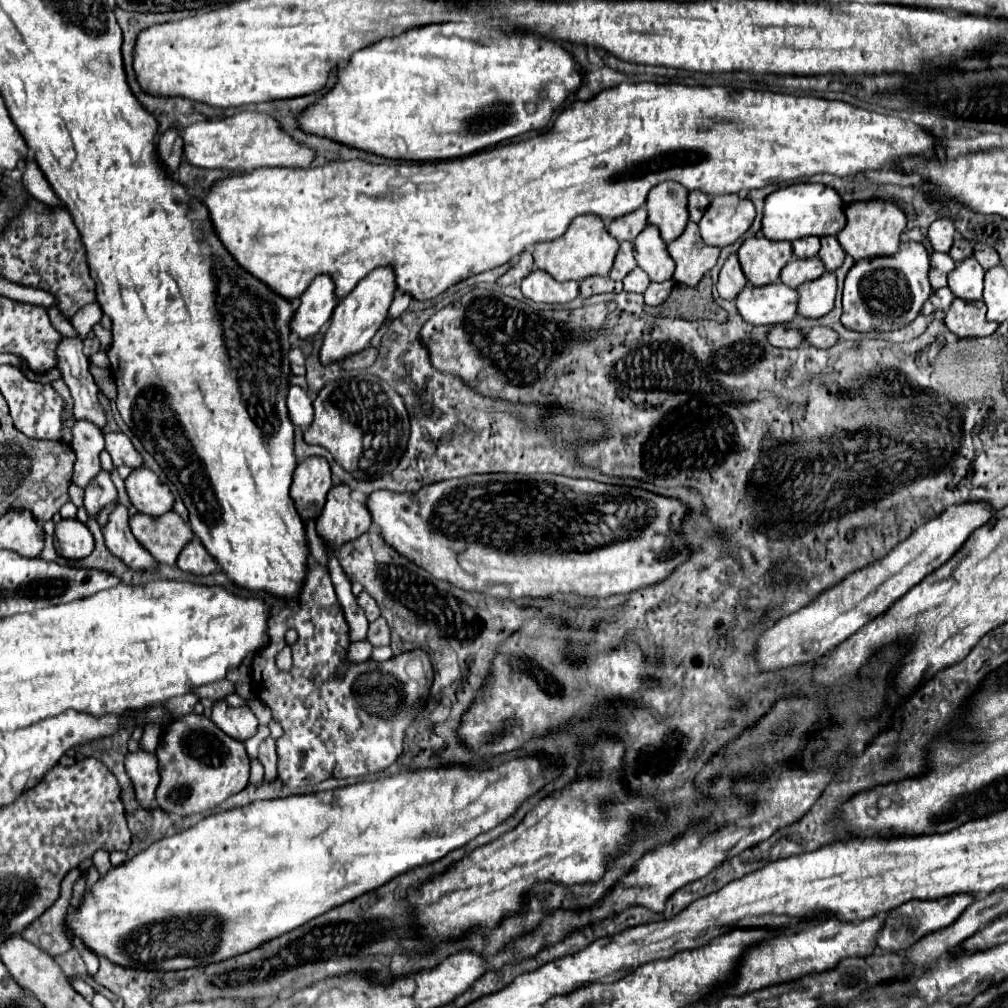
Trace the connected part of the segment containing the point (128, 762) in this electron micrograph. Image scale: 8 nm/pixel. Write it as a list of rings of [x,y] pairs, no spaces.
[[[143,750],[135,754],[129,752],[125,758],[125,770],[135,786],[139,806],[149,810],[155,800],[155,792],[159,784],[159,770],[157,770],[155,754],[147,754]]]

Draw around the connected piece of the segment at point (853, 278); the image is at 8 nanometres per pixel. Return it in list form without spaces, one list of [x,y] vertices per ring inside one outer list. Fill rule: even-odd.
[[[905,240],[893,256],[867,258],[855,262],[845,276],[843,286],[843,316],[841,322],[849,330],[869,332],[869,330],[899,330],[915,320],[921,312],[923,302],[931,296],[931,286],[927,280],[929,254],[923,244]],[[881,272],[887,272],[885,280],[877,280]]]

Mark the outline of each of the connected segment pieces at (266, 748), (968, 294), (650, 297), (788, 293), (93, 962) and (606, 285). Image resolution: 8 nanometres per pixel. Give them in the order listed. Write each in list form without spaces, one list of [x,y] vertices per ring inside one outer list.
[[[269,736],[261,742],[259,746],[259,760],[265,768],[265,780],[275,780],[277,778],[277,752],[275,752],[275,740]]]
[[[973,256],[965,258],[949,272],[949,288],[961,300],[979,300],[983,292],[983,274],[985,270]]]
[[[669,280],[669,282],[651,282],[649,288],[643,294],[645,296],[645,304],[649,304],[649,306],[663,304],[667,300],[671,288],[673,288],[673,280]]]
[[[781,282],[767,286],[747,284],[735,298],[737,312],[749,324],[783,324],[797,316],[797,292]]]
[[[79,940],[75,942],[75,948],[79,948],[79,952],[81,952],[81,956],[83,956],[85,964],[87,964],[87,970],[93,976],[97,972],[97,968],[99,968],[99,956],[93,950],[89,950],[85,944],[81,944]]]
[[[589,276],[579,284],[581,298],[589,298],[593,294],[603,294],[603,292],[621,292],[621,290],[623,290],[623,284],[611,280],[609,276]]]

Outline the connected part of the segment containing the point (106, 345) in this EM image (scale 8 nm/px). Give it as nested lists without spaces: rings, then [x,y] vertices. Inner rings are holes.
[[[96,324],[93,327],[93,331],[95,333],[95,336],[99,339],[100,343],[102,344],[102,349],[100,350],[103,352],[107,352],[111,347],[112,342],[111,330],[107,330],[103,328],[100,324]]]

